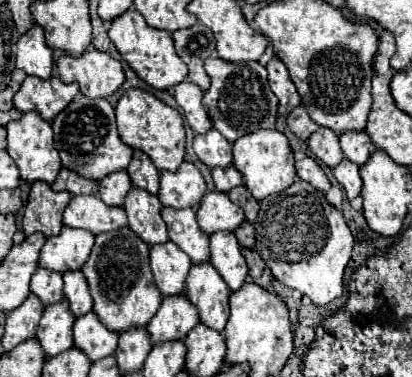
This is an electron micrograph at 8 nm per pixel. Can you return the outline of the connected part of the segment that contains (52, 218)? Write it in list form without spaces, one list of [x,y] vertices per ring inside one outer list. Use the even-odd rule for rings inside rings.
[[[47,183],[31,185],[29,201],[23,215],[23,233],[43,233],[45,237],[57,235],[63,227],[63,209],[67,207],[69,199],[69,193],[55,193]]]

